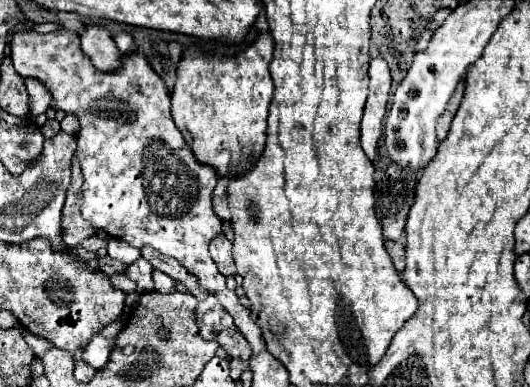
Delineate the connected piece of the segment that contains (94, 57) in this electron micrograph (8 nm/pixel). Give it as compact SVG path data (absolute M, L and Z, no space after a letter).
M86 26L80 34L80 42L84 54L98 70L110 72L120 66L120 52L104 26Z

